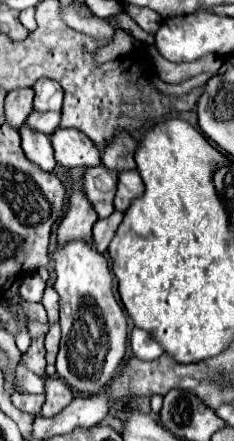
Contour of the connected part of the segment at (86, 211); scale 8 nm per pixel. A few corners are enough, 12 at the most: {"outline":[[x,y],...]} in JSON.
{"outline":[[77,182],[57,230],[59,246],[93,242],[97,214]]}

